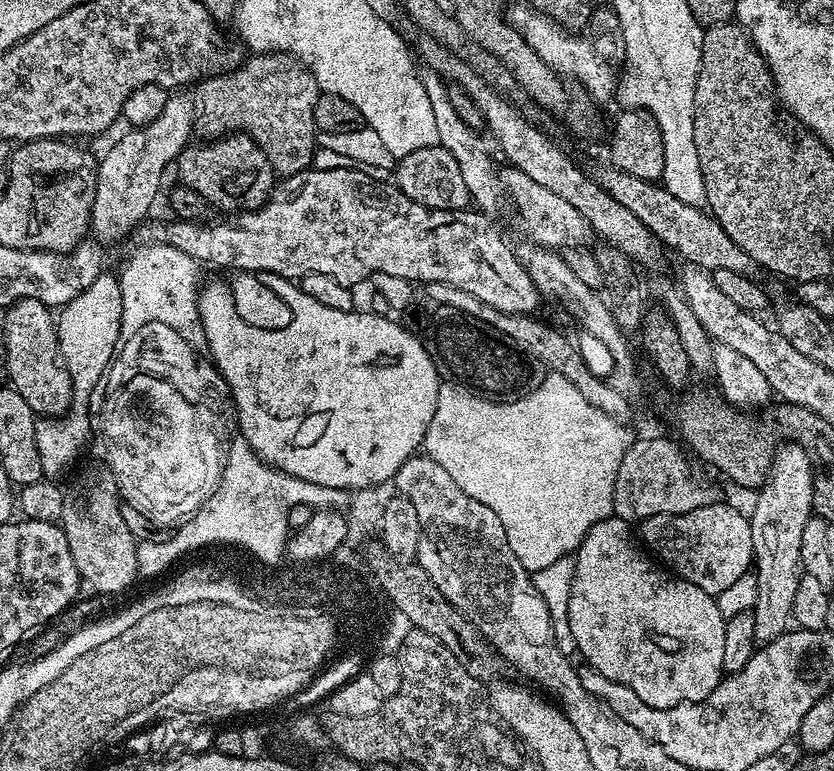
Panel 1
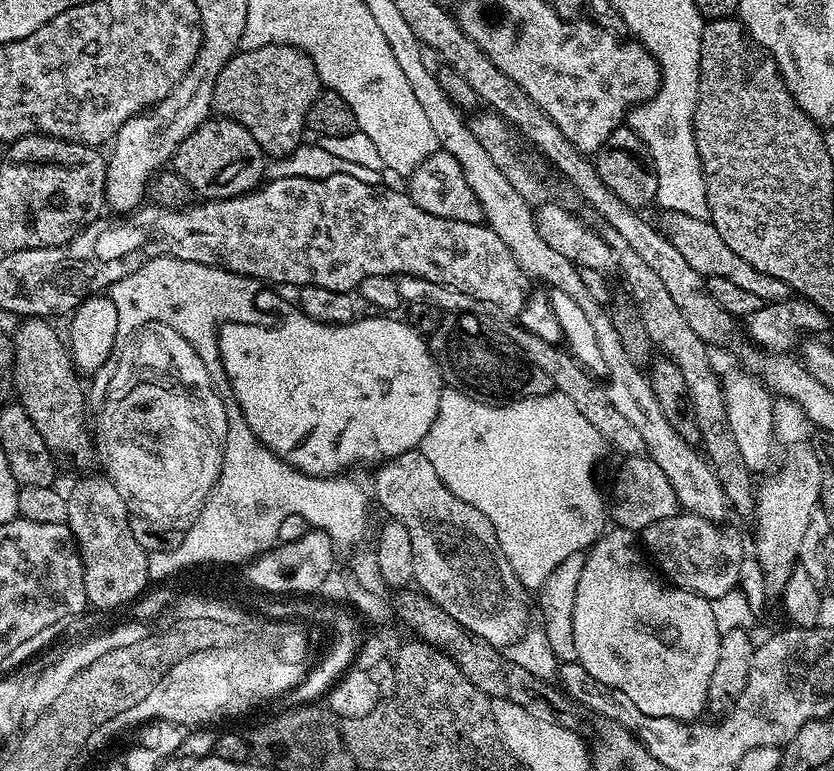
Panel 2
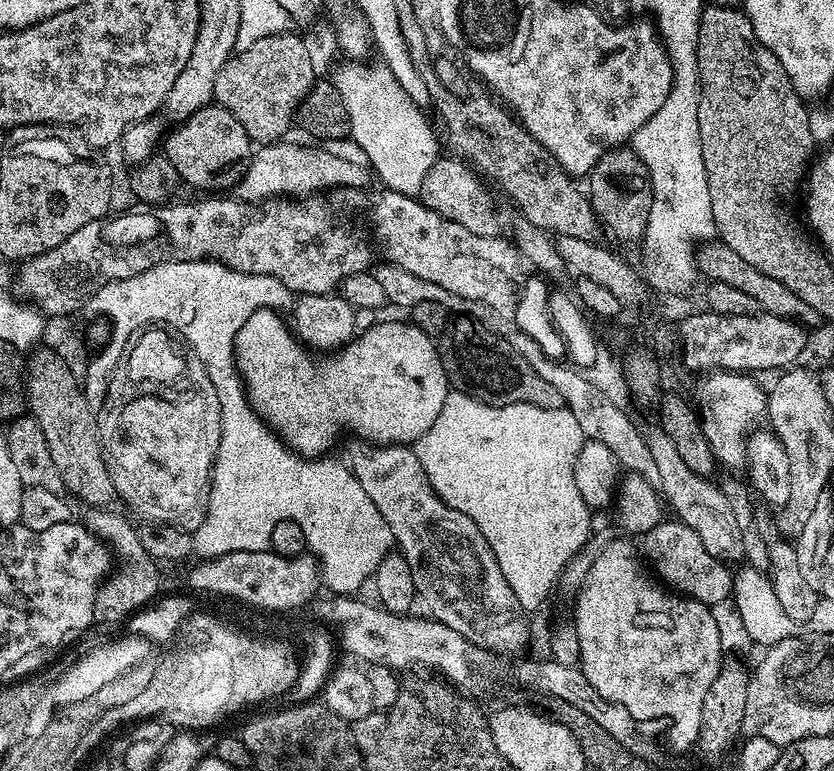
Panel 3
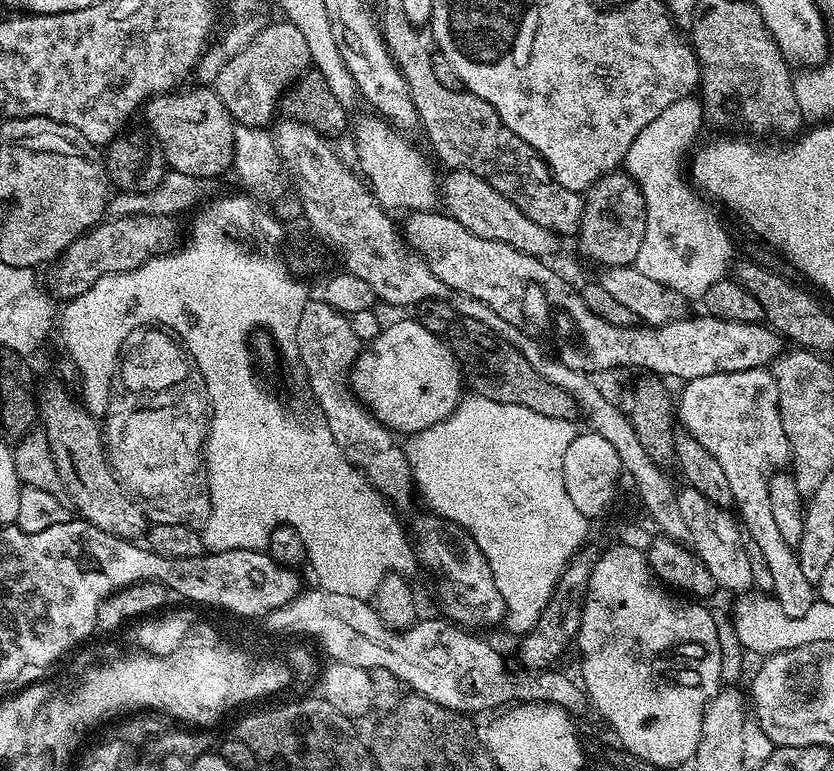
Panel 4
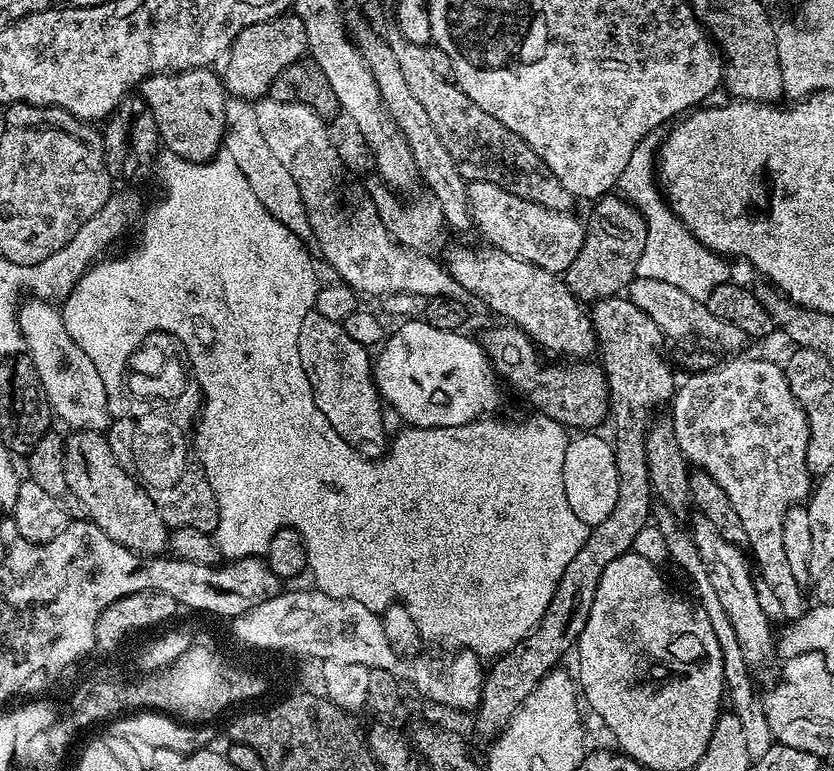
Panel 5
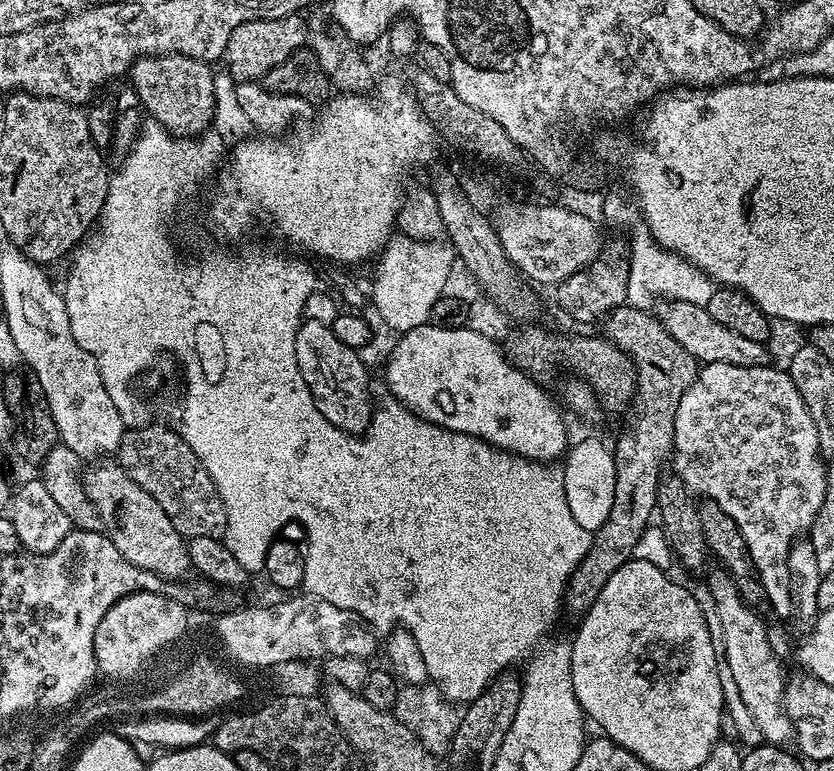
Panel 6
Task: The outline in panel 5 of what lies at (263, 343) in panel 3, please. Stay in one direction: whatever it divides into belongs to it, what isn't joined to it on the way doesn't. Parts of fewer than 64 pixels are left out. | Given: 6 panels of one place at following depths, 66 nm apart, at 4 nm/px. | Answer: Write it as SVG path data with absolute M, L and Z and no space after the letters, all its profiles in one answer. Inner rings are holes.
M408 318L401 324L404 325L379 345L374 356L372 379L381 401L387 407L389 404L404 419L405 425L414 428L449 428L481 419L485 414L495 413L492 411L500 400L500 392L496 389L498 377L479 343L471 343L463 331L434 330L434 326L427 324L423 318Z

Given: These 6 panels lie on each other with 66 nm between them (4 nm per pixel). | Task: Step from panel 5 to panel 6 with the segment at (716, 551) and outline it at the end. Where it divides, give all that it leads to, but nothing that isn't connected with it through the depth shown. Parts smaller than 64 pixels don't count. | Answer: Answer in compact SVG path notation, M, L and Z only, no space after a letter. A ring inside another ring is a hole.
M715 571L706 576L706 583L710 593L714 594L715 606L723 625L726 656L734 674L735 685L738 686L742 701L750 710L750 715L761 730L765 741L777 746L791 745L794 740L794 729L792 720L784 708L785 665L774 654L774 650L770 650L770 638L766 638L766 623L763 619L760 620L757 609L744 602L738 586L729 578L727 572Z

